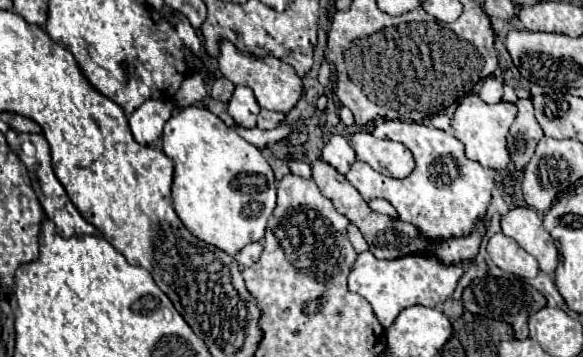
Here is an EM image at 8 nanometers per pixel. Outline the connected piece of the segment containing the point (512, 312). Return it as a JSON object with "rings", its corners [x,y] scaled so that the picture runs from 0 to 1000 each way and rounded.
{"rings":[[[837,773],[837,779],[813,784],[806,801],[796,807],[792,852],[810,880],[827,880],[827,885],[837,885],[837,891],[847,891],[847,896],[871,902],[882,919],[885,947],[899,952],[899,947],[906,947],[906,891],[909,891],[909,880],[933,863],[937,835],[919,807],[913,807],[906,790],[895,790],[885,773],[875,773],[875,779]]]}

